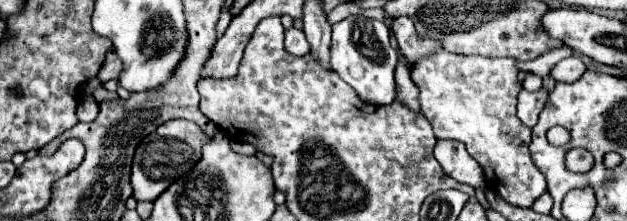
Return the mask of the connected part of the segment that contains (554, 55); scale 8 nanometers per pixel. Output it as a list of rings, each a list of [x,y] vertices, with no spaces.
[[[564,46],[562,50],[558,48],[558,50],[554,50],[554,52],[548,52],[548,54],[540,56],[540,58],[534,60],[534,62],[520,62],[518,68],[520,68],[520,70],[526,70],[526,72],[534,72],[534,74],[538,74],[538,76],[544,78],[556,62],[560,62],[562,58],[566,58],[566,56],[570,56],[570,54],[572,54],[572,48]]]

